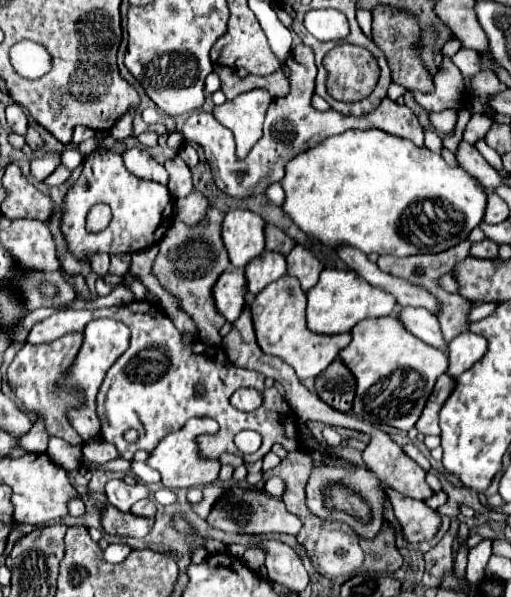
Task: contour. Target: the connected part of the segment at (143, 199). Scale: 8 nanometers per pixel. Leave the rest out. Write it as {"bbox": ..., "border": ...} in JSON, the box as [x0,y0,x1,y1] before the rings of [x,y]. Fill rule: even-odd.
{"bbox":[60,150,172,266],"border":[[[98,150],[86,158],[80,178],[74,182],[74,186],[64,196],[60,230],[68,244],[68,252],[80,264],[90,266],[90,258],[94,254],[102,254],[102,252],[132,254],[146,246],[158,244],[162,240],[166,228],[170,226],[170,220],[172,220],[172,200],[170,200],[170,192],[166,186],[162,186],[154,180],[138,178],[132,172],[128,172],[120,154],[112,154],[108,150]],[[98,202],[104,202],[112,208],[112,222],[106,230],[102,230],[98,234],[90,234],[84,228],[86,214]]]}

